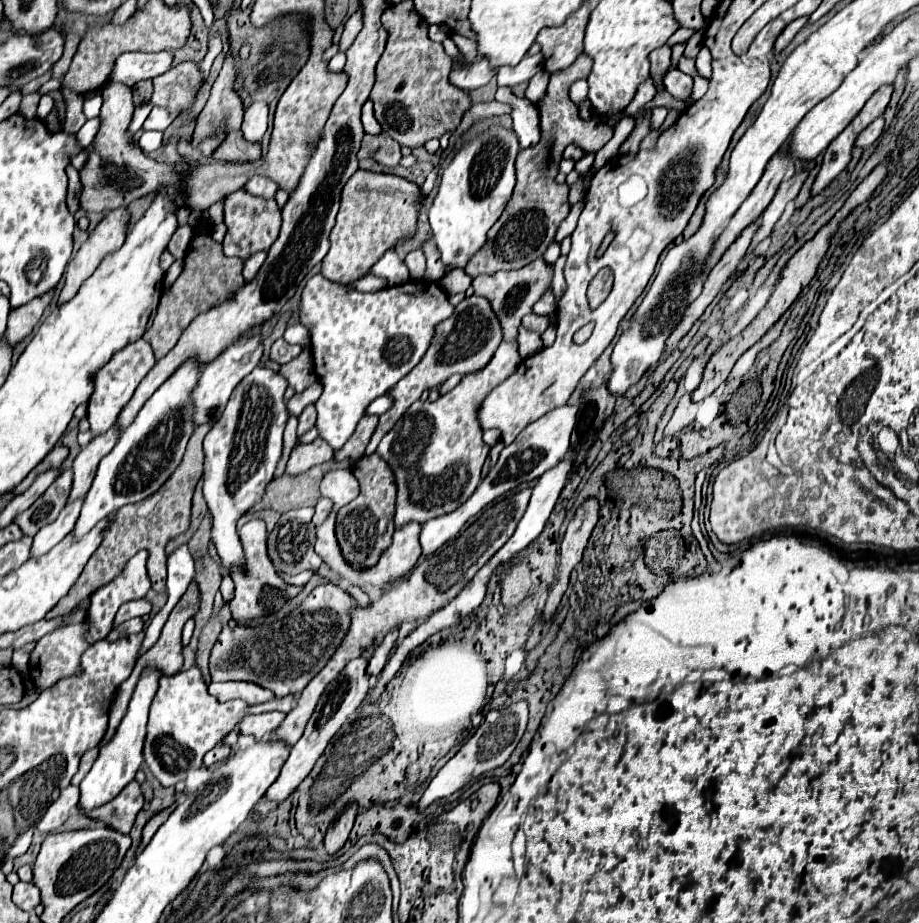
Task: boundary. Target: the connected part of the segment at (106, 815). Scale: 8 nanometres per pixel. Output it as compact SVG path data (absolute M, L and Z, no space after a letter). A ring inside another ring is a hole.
M133 779L129 785L125 785L125 789L113 801L109 801L109 805L101 805L101 809L93 809L93 813L83 813L83 815L89 819L97 819L105 827L117 829L119 833L127 835L143 803L145 799L143 799L141 787Z

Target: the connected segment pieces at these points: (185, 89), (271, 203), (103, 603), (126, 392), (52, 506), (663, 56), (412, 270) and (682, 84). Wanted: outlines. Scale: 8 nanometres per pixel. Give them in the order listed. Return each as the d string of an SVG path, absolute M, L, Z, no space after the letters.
M185 61L153 79L151 103L157 107L167 107L169 111L187 109L195 101L199 87L199 63Z
M239 189L225 197L225 225L227 225L227 233L223 239L223 253L227 257L247 259L249 255L267 251L273 245L281 227L281 209L277 207L275 199L253 197L251 193Z
M139 551L135 557L131 557L125 565L125 569L107 585L99 587L93 595L91 595L91 607L89 607L89 613L87 613L87 643L93 645L101 639L105 639L109 635L109 631L113 629L113 619L115 619L115 613L117 609L127 603L127 601L133 601L133 599L143 599L147 595L147 591L151 589L151 581L149 581L149 575L147 575L147 557L149 553L147 551Z
M139 339L137 343L131 343L123 351L115 353L113 359L109 361L109 365L105 365L103 369L99 369L95 373L93 393L91 393L89 403L87 403L87 419L91 423L91 433L93 435L105 433L105 429L109 429L113 425L113 421L117 421L117 415L129 403L129 399L133 397L137 385L149 373L149 369L153 365L155 365L155 357L153 357L151 345L145 339Z
M69 469L61 471L61 475L53 481L53 485L27 511L19 513L19 517L13 519L21 527L23 535L33 537L43 525L53 523L53 519L57 519L57 515L67 503L71 483L73 483L73 473Z
M663 45L663 47L655 49L655 51L651 51L649 61L651 61L651 75L655 79L657 91L663 91L663 87L659 83L661 83L661 75L667 71L669 61L671 61L671 47L669 45Z
M421 249L411 251L404 259L410 278L413 280L422 280L426 270L426 259Z
M673 69L665 75L665 89L675 97L675 99L687 99L693 89L693 77L681 73L679 69Z

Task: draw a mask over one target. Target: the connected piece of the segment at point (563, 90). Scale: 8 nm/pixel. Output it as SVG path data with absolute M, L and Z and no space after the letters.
M579 55L571 67L565 71L553 73L549 81L549 89L545 99L537 105L541 115L541 141L535 147L521 149L517 155L517 185L513 197L509 199L505 211L497 219L497 223L489 229L487 241L481 247L481 253L475 253L465 265L465 273L471 277L483 273L497 273L503 269L521 269L527 263L535 261L545 253L545 249L553 243L557 225L569 215L569 185L555 183L557 167L561 161L561 153L569 143L575 143L586 153L597 153L611 137L613 129L601 125L597 119L583 121L579 117L577 105L569 99L569 85L577 79L587 79L591 73L593 61L589 55Z

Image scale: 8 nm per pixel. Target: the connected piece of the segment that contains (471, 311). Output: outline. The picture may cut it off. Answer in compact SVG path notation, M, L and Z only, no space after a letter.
M477 295L465 297L455 307L453 315L449 319L441 321L441 325L437 325L433 341L429 343L425 357L411 369L411 373L407 373L407 377L403 377L387 393L393 399L393 407L379 417L379 425L367 445L367 455L371 455L377 449L381 437L399 421L399 417L409 409L411 403L415 403L421 397L421 393L425 389L433 389L433 387L441 385L445 379L449 379L455 373L469 375L469 373L479 371L481 367L485 367L489 363L489 357L493 357L493 353L497 351L497 345L501 343L501 339L503 339L503 333L501 333L499 321L497 321L489 301L483 297L477 297Z

